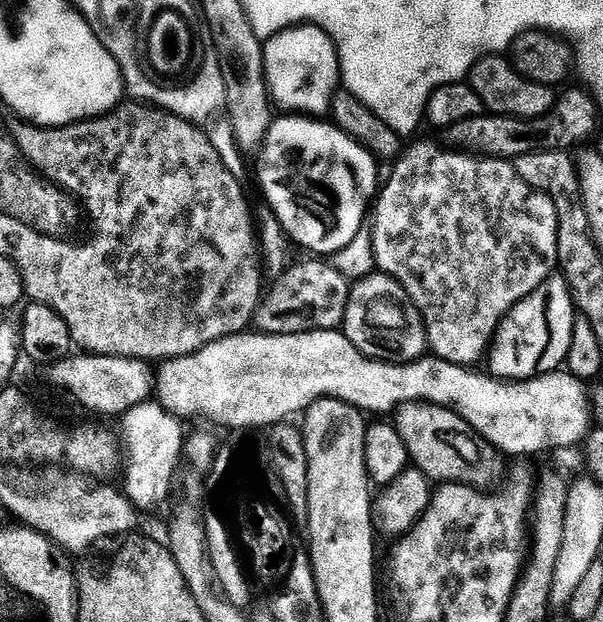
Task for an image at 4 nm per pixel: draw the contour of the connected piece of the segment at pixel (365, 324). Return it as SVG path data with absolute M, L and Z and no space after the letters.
M383 273L365 275L351 284L348 292L348 304L342 324L344 336L371 359L382 359L393 363L414 363L425 354L428 347L428 335L424 332L424 319L406 289L397 279L391 279Z

